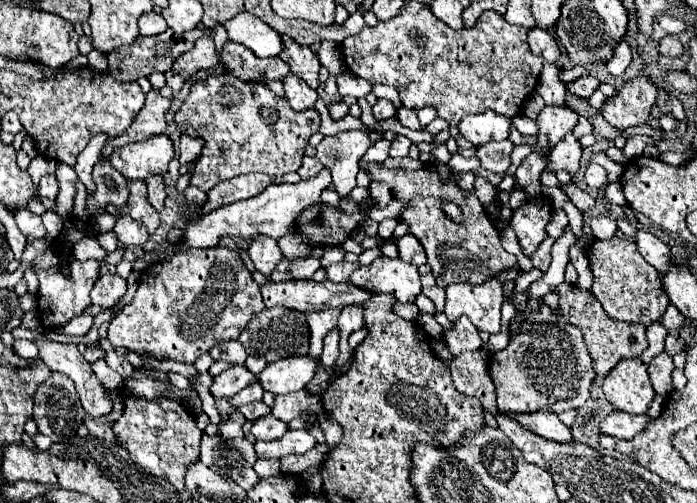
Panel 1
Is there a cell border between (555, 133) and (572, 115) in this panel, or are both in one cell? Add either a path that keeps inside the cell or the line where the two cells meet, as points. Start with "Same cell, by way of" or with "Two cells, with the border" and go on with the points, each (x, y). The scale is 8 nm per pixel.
Same cell, by way of (558, 120)

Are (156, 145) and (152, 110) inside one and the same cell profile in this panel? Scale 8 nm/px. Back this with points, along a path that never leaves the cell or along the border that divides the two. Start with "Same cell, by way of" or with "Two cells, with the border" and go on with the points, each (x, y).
Two cells, with the border (108, 161), (111, 151), (114, 151), (116, 148), (164, 133)

